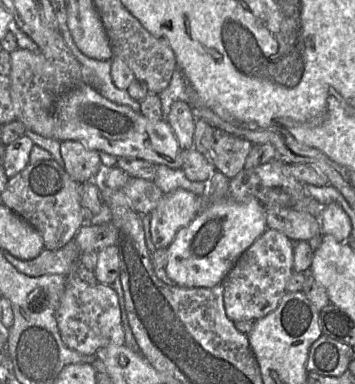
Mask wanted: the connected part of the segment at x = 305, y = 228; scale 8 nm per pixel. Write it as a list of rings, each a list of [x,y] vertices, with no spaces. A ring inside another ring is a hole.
[[[265,207],[267,229],[277,230],[285,234],[293,242],[309,241],[322,235],[321,219],[307,212],[280,207]]]

